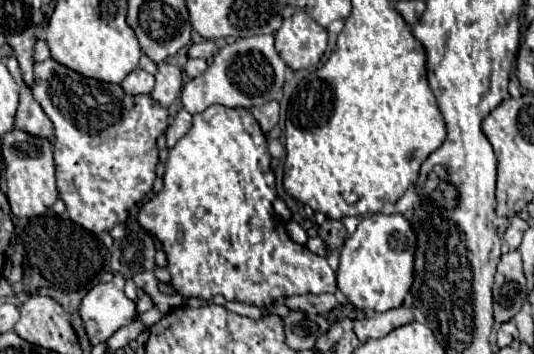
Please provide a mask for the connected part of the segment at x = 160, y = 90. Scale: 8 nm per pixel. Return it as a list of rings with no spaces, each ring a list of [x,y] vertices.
[[[161,63],[159,73],[155,75],[155,87],[151,91],[153,101],[157,101],[163,107],[169,107],[181,93],[183,81],[181,81],[181,71],[175,65]]]

